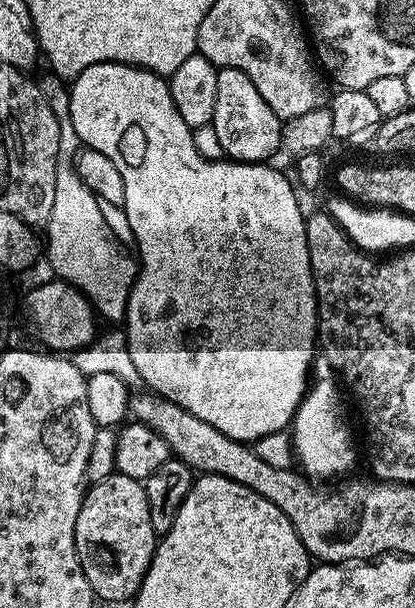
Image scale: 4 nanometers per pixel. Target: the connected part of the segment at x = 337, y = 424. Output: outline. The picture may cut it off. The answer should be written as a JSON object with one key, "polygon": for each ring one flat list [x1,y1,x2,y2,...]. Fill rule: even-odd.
{"polygon":[[324,359,314,364,311,377,311,384,306,388,305,397,299,403,297,414,293,416,291,422,293,455,302,474,313,479,321,479,317,477,337,479,348,474,350,472,348,469,357,461,357,453,353,450,353,437,349,434,348,423,345,422,345,409,341,406,342,390,334,380,333,370]]}

